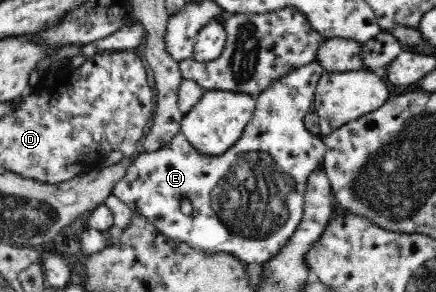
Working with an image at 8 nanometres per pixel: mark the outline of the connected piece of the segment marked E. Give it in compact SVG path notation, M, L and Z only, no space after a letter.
M314 60L312 63L300 65L300 67L292 67L290 71L286 71L282 77L274 79L264 91L260 91L255 97L255 110L252 119L248 125L244 127L244 131L236 140L232 147L228 148L224 154L221 155L207 155L200 154L200 152L186 139L186 136L180 132L174 135L168 142L168 145L156 149L156 151L144 152L136 157L135 161L131 163L127 174L113 187L112 196L115 200L124 202L129 208L135 209L144 217L149 219L162 235L174 241L182 241L187 243L195 250L204 251L206 253L216 253L218 251L225 251L238 257L244 263L264 263L268 259L272 259L272 255L276 255L280 251L280 247L284 247L291 238L292 233L296 231L300 219L302 219L302 207L304 207L305 191L308 183L308 176L316 170L323 169L324 155L326 155L326 146L322 138L318 138L316 134L312 134L310 130L306 130L304 119L312 112L312 105L314 101L314 91L323 69L320 64Z

